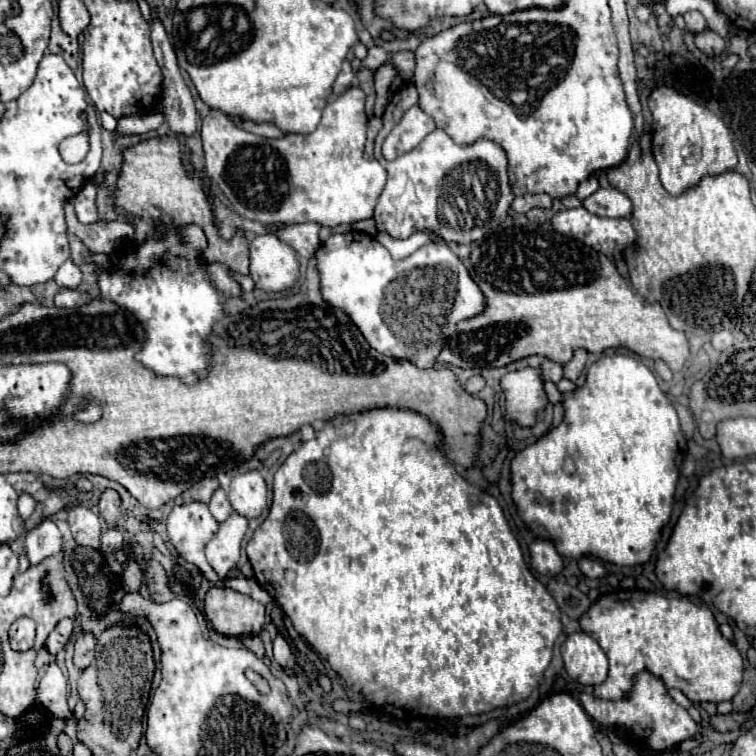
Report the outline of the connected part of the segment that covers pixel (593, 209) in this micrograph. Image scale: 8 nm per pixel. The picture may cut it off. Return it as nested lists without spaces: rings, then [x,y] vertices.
[[[600,187],[582,203],[592,215],[600,215],[600,217],[626,217],[628,219],[632,213],[630,199],[614,187],[608,187],[608,189]]]

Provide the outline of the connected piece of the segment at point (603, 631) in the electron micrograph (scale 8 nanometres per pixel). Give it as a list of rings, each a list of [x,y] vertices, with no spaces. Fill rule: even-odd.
[[[618,589],[608,595],[602,595],[582,617],[580,627],[586,635],[598,641],[604,653],[608,653],[610,661],[610,673],[604,683],[594,687],[594,695],[600,699],[626,699],[634,687],[636,675],[642,671],[652,673],[654,677],[660,677],[668,689],[676,687],[680,689],[692,703],[722,703],[730,701],[740,685],[742,685],[742,673],[744,673],[744,659],[738,653],[738,649],[722,637],[718,623],[712,615],[712,611],[704,605],[696,605],[688,597],[670,597],[666,593],[654,593],[654,591],[638,591],[638,589]]]

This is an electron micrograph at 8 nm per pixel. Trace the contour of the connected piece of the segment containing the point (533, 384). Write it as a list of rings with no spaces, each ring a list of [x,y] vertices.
[[[528,367],[506,373],[502,377],[502,389],[506,395],[508,417],[524,427],[530,427],[536,421],[536,413],[548,403],[538,369]]]

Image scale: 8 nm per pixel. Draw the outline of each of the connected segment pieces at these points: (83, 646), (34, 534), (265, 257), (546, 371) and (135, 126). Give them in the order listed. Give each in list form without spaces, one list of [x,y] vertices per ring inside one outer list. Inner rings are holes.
[[[86,631],[82,633],[82,637],[84,639],[76,639],[76,651],[74,651],[74,665],[78,669],[84,669],[94,659],[94,649],[96,649],[94,633]]]
[[[44,519],[26,533],[26,555],[32,565],[58,553],[62,547],[62,535],[52,519]]]
[[[260,235],[250,243],[250,275],[258,289],[284,291],[298,279],[296,253],[274,235]]]
[[[544,357],[540,369],[542,369],[540,373],[542,373],[542,377],[544,377],[546,381],[558,383],[558,381],[562,379],[562,365],[556,363],[556,361],[552,361],[552,359],[548,359],[548,357]]]
[[[130,115],[130,117],[122,117],[118,121],[116,127],[116,135],[124,137],[124,135],[144,135],[148,131],[158,129],[162,123],[162,115]]]

